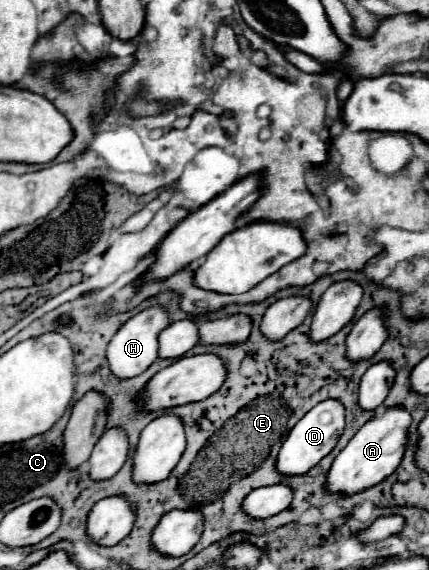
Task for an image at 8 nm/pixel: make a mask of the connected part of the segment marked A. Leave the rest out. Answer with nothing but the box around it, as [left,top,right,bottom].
[328,405,412,495]

